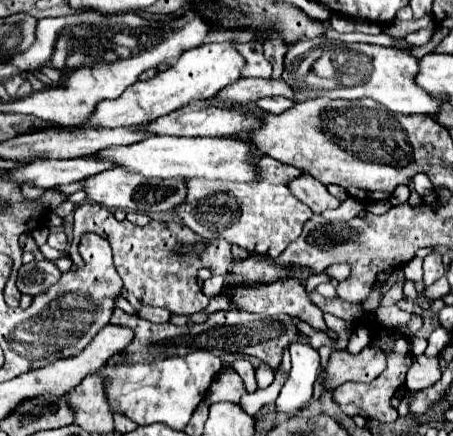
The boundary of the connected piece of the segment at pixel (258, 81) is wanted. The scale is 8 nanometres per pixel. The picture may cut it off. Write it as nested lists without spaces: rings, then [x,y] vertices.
[[[240,78],[236,84],[224,88],[218,98],[230,102],[256,102],[264,96],[282,96],[292,102],[298,102],[294,90],[284,80],[274,78]]]

